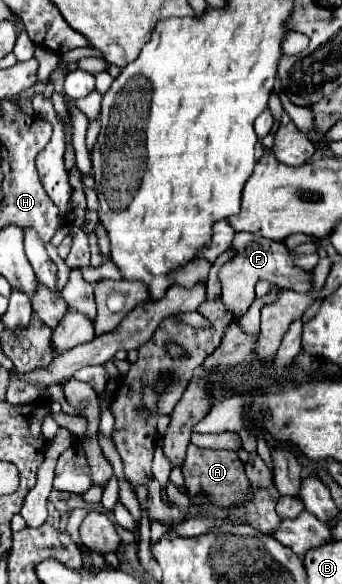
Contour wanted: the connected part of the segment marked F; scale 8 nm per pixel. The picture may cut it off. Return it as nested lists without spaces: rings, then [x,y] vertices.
[[[237,232],[233,248],[237,250],[237,256],[227,264],[223,264],[219,272],[221,284],[223,284],[221,298],[223,298],[223,304],[233,312],[233,316],[245,314],[249,310],[251,302],[255,300],[257,280],[267,280],[279,288],[301,292],[301,294],[307,294],[313,288],[313,276],[293,262],[293,254],[287,250],[283,242],[261,238],[257,234]]]

